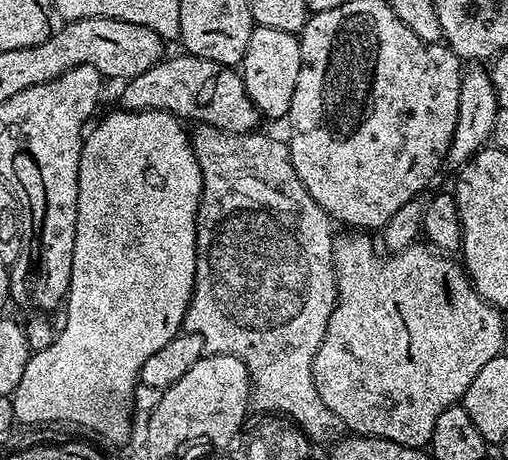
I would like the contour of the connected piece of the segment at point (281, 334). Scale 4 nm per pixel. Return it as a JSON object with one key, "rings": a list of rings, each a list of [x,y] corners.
{"rings":[[[198,127],[192,133],[193,153],[199,162],[201,171],[201,205],[197,211],[197,282],[193,297],[185,315],[184,331],[194,332],[205,339],[205,351],[219,356],[234,356],[242,360],[249,371],[251,385],[251,404],[254,409],[265,414],[280,414],[293,421],[310,441],[325,440],[339,428],[335,414],[327,410],[323,398],[319,398],[319,390],[315,390],[313,381],[313,363],[319,350],[319,342],[323,342],[323,334],[327,330],[327,322],[337,305],[337,275],[333,265],[334,225],[329,213],[324,212],[307,194],[299,174],[295,174],[295,166],[289,157],[289,146],[284,139],[276,140],[273,136],[264,136],[261,130],[252,132],[224,132],[218,128]]]}

